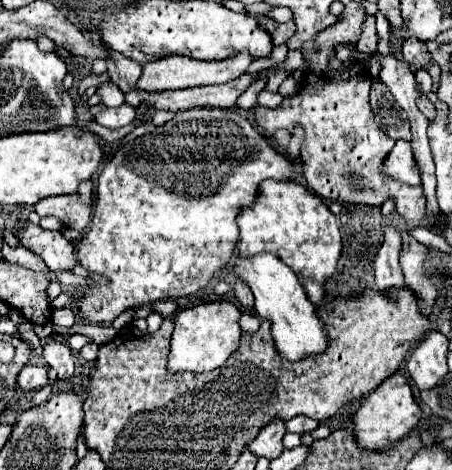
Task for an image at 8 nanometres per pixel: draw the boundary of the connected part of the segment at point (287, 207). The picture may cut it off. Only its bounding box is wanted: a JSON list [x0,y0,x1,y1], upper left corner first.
[239,180,341,304]

